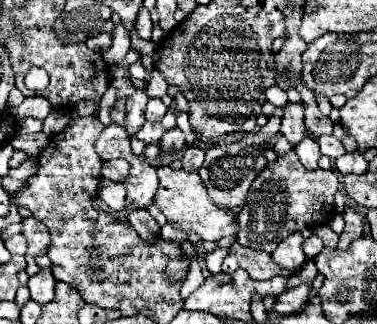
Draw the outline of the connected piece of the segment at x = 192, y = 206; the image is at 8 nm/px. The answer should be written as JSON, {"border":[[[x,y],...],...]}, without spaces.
{"border":[[[158,167],[158,179],[160,179],[160,187],[156,191],[154,201],[158,203],[158,207],[168,217],[170,223],[178,225],[186,233],[196,231],[204,241],[218,241],[220,237],[236,237],[238,233],[236,213],[226,211],[218,207],[216,203],[212,203],[198,173],[172,171],[170,167]]]}

